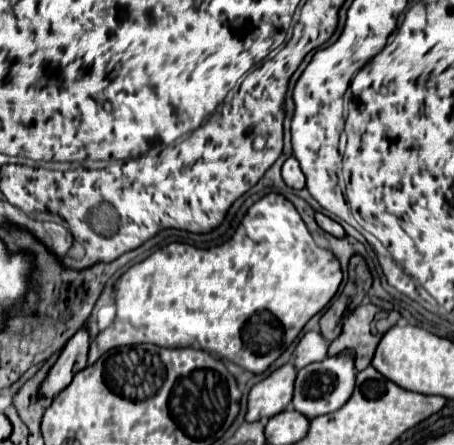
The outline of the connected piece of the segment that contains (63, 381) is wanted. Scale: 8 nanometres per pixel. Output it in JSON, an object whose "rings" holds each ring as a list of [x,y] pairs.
{"rings":[[[82,328],[70,338],[70,342],[60,352],[58,360],[54,362],[48,376],[40,384],[40,394],[38,396],[54,398],[60,390],[64,390],[72,382],[74,374],[80,372],[86,366],[88,346],[90,346],[90,338],[88,338],[88,332]]]}

